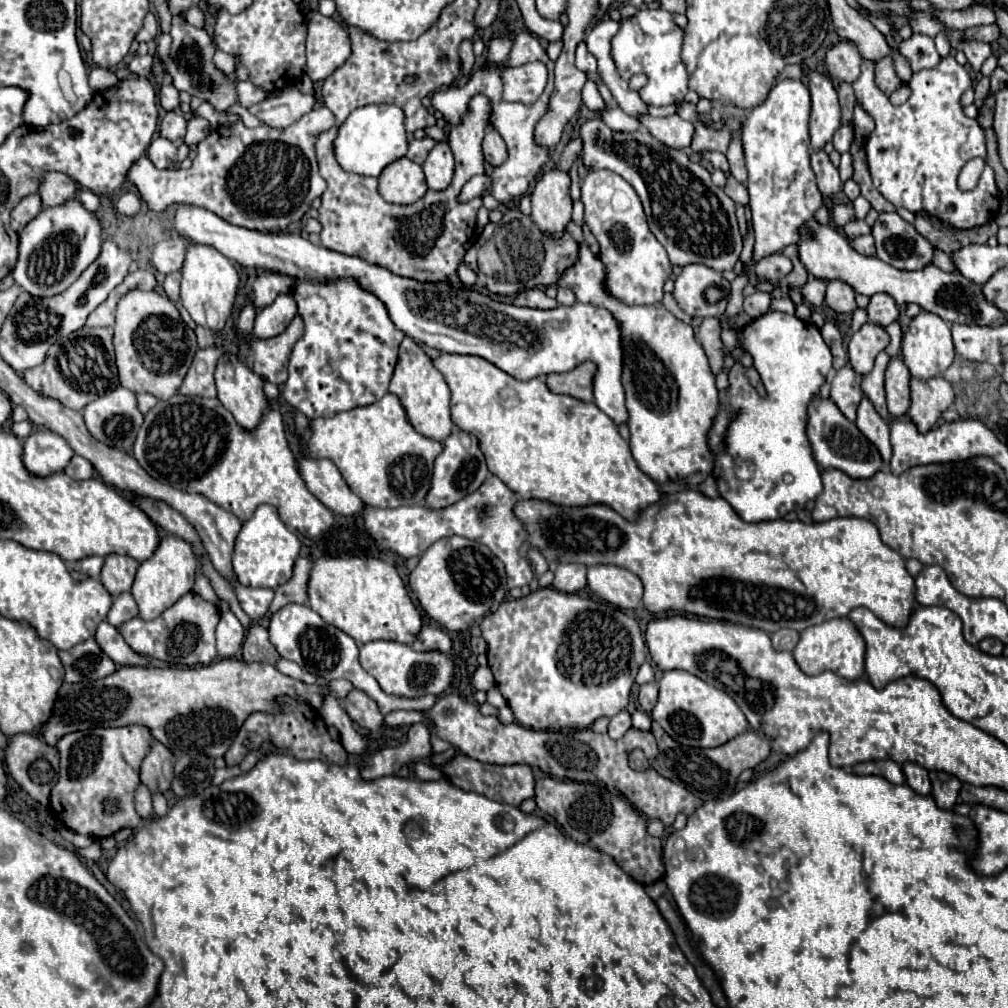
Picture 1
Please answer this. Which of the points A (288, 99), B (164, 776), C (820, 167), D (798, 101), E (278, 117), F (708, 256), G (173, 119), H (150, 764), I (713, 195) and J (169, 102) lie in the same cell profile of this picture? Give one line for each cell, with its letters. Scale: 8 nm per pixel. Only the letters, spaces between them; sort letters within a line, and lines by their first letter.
A E
B H
C
D
F I
G
J

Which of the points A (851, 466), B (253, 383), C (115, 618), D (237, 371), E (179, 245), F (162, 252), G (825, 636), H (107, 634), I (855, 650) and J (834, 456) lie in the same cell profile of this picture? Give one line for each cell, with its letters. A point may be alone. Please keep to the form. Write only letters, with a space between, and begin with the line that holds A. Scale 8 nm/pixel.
A J
B D
C
E F
G I
H

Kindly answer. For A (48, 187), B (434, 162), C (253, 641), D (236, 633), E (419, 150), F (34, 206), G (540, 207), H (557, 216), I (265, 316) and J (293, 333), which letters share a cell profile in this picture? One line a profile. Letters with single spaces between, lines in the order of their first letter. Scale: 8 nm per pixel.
A
B
C
D
E
F
G H
I
J

